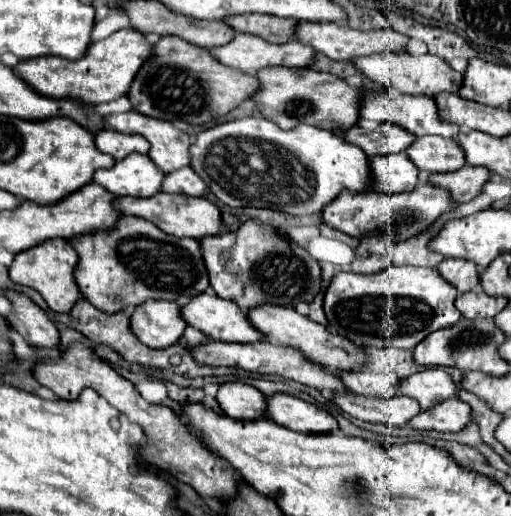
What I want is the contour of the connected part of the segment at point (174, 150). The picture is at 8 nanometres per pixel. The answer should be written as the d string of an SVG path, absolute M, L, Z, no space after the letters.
M125 112L105 116L105 124L107 128L117 132L141 134L151 144L149 158L165 174L189 166L191 138L183 130L175 128L171 122L143 116L139 112Z

